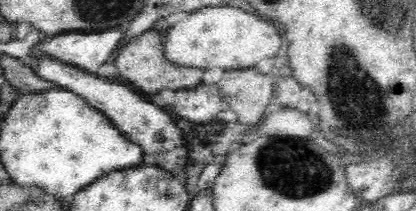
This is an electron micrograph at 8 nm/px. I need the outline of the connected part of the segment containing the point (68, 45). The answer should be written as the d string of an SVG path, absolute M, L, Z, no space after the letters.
M110 27L100 33L64 33L49 36L32 49L31 57L38 54L50 54L68 64L80 66L90 73L96 73L108 57L118 51L118 43L124 37L122 27Z

